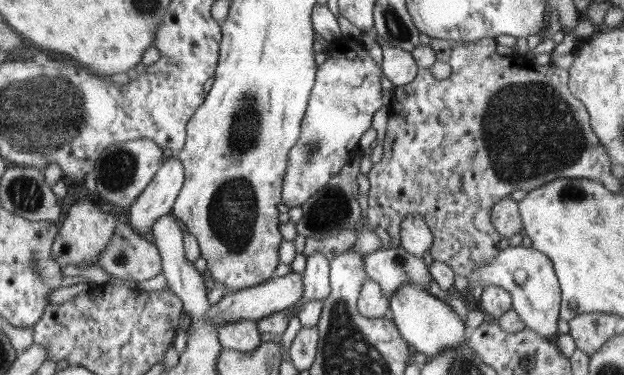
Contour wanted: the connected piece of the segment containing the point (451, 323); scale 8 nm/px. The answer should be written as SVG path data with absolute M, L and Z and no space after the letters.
M402 284L396 292L392 292L392 296L388 298L388 306L392 312L392 320L400 332L400 336L406 340L408 346L414 346L416 352L426 354L426 358L434 358L438 352L442 352L444 348L458 348L460 344L464 344L464 326L462 320L452 312L452 308L430 296L426 290L422 290L420 286L414 284Z

